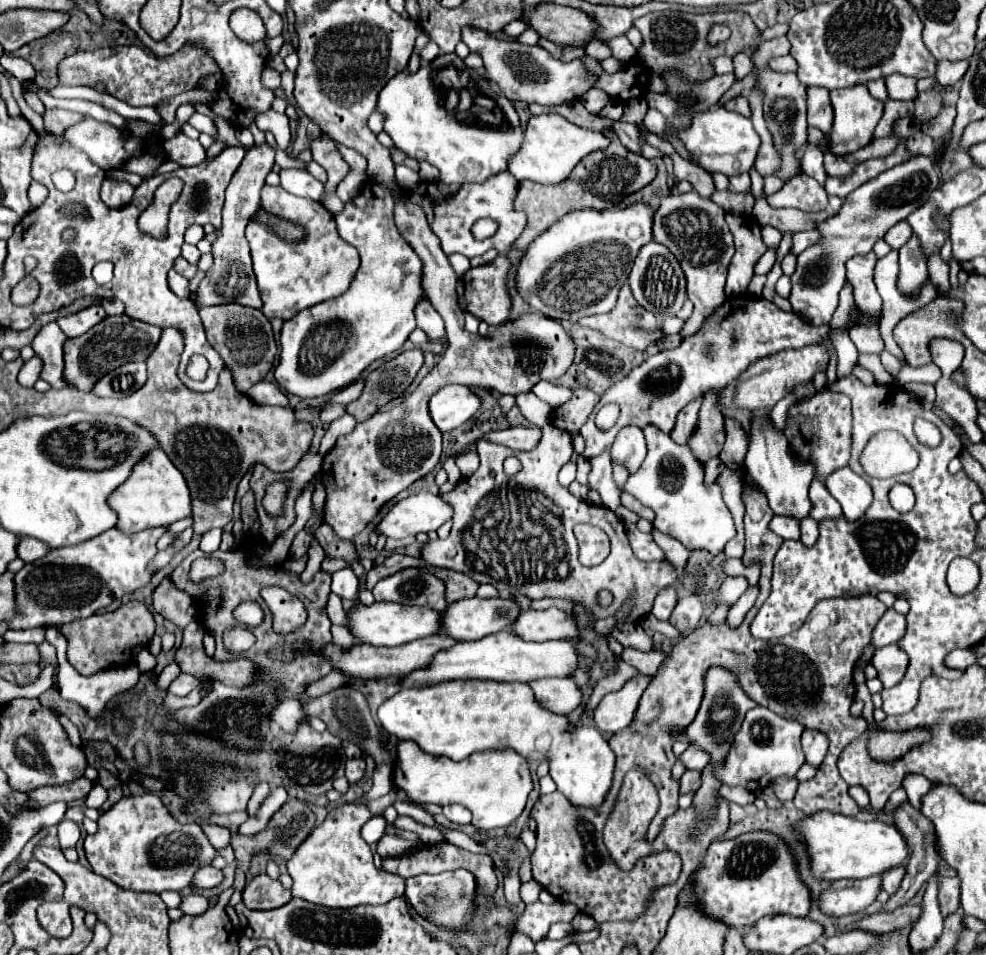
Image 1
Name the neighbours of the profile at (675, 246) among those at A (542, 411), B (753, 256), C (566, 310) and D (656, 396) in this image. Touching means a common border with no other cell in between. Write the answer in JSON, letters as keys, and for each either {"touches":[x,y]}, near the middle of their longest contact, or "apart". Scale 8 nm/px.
{"A":"apart","B":{"touches":[732,255]},"C":{"touches":[653,224]},"D":{"touches":[705,320]}}

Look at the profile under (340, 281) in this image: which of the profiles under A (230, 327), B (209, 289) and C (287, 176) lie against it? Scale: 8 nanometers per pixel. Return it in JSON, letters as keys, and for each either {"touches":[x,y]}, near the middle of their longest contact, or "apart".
{"A":{"touches":[263,314]},"B":{"touches":[251,262]},"C":{"touches":[297,194]}}

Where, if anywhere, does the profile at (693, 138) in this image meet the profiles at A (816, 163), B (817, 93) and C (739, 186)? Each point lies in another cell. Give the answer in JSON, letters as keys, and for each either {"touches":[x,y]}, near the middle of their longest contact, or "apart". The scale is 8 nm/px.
{"A":"apart","B":"apart","C":{"touches":[739,174]}}

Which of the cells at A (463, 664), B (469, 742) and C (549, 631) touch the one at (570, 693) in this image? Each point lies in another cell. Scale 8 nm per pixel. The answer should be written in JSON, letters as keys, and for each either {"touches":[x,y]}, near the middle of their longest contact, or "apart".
{"A":{"touches":[549,677]},"B":{"touches":[542,705]},"C":"apart"}

